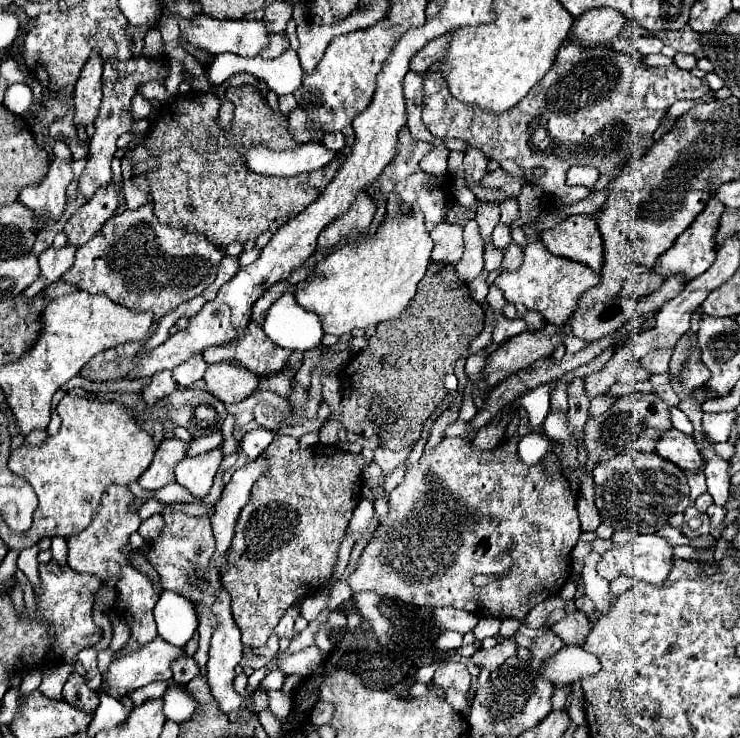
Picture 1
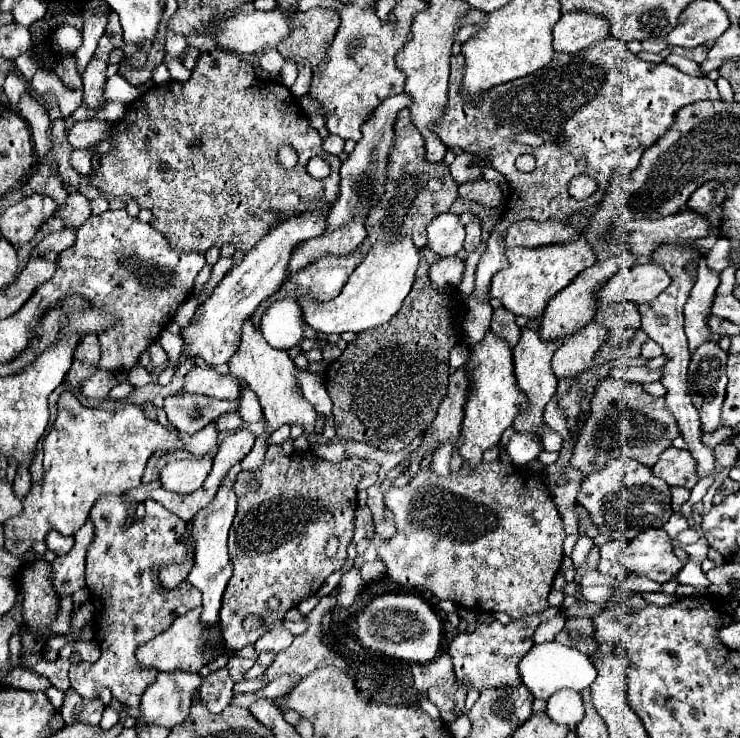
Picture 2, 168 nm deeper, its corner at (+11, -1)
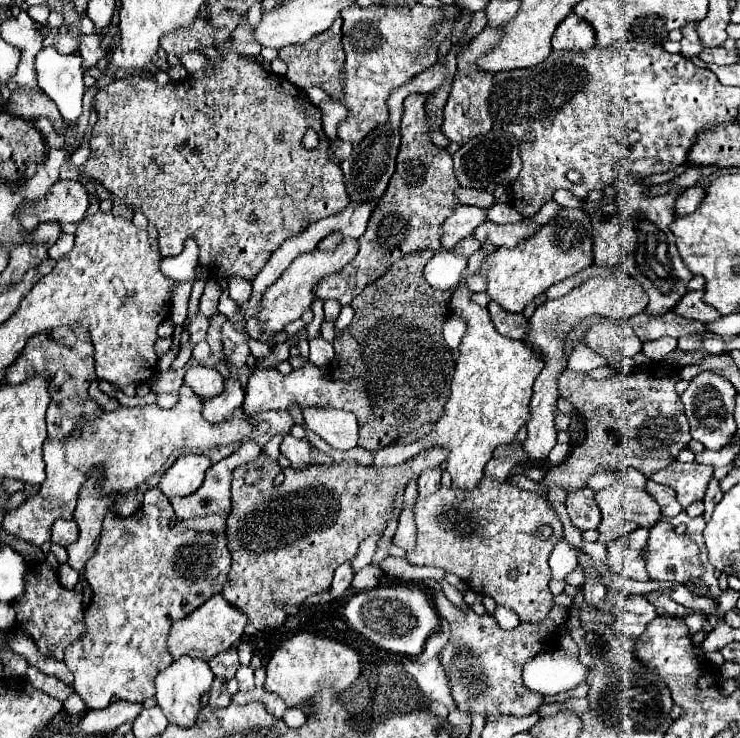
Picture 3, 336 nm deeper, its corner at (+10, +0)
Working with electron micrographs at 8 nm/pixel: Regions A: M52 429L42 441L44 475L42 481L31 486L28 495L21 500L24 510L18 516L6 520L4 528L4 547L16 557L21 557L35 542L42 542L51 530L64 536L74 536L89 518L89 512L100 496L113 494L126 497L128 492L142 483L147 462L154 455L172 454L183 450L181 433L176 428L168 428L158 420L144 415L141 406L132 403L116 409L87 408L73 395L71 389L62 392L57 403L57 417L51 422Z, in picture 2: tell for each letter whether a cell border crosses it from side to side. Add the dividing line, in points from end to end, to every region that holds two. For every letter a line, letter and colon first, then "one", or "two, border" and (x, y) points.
A: one

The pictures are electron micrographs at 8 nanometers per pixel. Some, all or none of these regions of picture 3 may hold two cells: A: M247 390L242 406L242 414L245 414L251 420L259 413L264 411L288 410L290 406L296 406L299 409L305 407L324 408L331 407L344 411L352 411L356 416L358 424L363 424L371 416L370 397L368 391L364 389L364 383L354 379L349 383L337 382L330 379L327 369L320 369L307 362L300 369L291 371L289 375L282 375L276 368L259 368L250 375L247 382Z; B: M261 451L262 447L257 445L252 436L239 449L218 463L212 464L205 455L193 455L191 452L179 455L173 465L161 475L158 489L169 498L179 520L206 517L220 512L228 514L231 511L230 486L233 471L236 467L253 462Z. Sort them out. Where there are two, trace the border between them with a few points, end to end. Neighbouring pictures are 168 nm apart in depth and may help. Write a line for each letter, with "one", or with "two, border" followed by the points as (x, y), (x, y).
A: one
B: two, border (211, 463), (205, 472), (204, 479), (193, 492), (184, 496), (175, 496), (170, 500)

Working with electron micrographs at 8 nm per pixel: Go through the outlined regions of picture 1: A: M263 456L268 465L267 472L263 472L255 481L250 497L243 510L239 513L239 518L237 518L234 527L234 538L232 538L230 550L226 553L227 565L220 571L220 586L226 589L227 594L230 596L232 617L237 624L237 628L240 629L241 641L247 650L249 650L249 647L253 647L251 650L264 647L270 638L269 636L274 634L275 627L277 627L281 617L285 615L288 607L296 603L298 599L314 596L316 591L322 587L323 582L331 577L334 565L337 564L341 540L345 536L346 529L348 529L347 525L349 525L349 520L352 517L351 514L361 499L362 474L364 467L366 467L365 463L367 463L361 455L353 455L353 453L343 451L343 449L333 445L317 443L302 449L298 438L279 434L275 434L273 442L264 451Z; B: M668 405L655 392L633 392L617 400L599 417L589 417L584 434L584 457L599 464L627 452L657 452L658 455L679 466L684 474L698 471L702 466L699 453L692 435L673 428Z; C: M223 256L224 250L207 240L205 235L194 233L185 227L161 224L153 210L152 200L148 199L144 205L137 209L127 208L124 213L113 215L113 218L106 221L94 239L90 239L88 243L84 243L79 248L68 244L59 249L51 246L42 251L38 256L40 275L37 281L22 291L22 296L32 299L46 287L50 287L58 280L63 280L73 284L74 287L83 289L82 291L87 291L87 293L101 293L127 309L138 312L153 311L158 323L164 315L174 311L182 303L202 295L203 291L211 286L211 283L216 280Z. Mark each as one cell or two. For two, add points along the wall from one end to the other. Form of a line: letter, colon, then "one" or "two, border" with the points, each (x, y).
A: one
B: two, border (672, 428), (667, 429), (657, 440), (654, 446), (655, 451)
C: two, border (76, 248), (73, 262), (61, 276), (62, 279)

